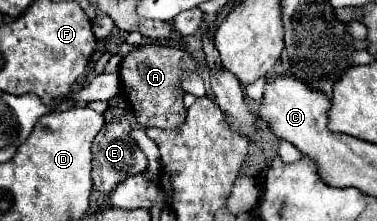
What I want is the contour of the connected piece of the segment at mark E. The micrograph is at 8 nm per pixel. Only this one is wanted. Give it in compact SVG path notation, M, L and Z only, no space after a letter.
M112 117L106 121L106 125L100 129L100 133L94 139L92 145L92 185L96 191L110 195L114 191L114 185L120 185L126 177L138 175L148 167L148 159L144 151L138 147L138 143L132 139L132 125L124 117Z

